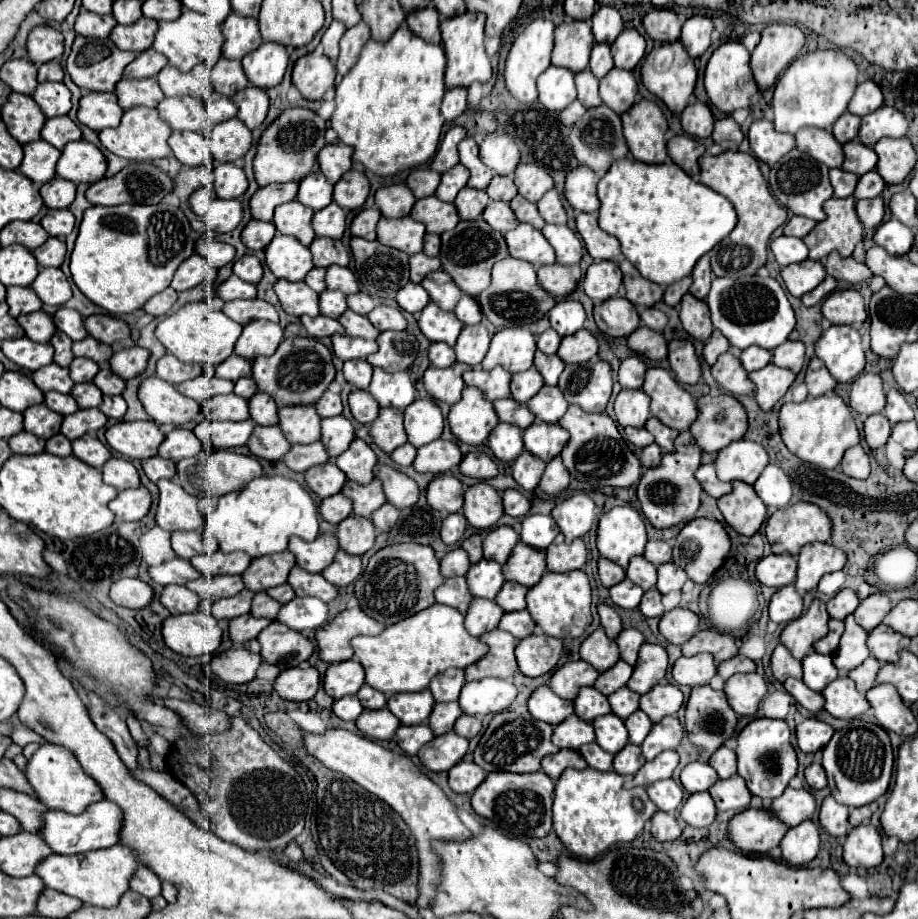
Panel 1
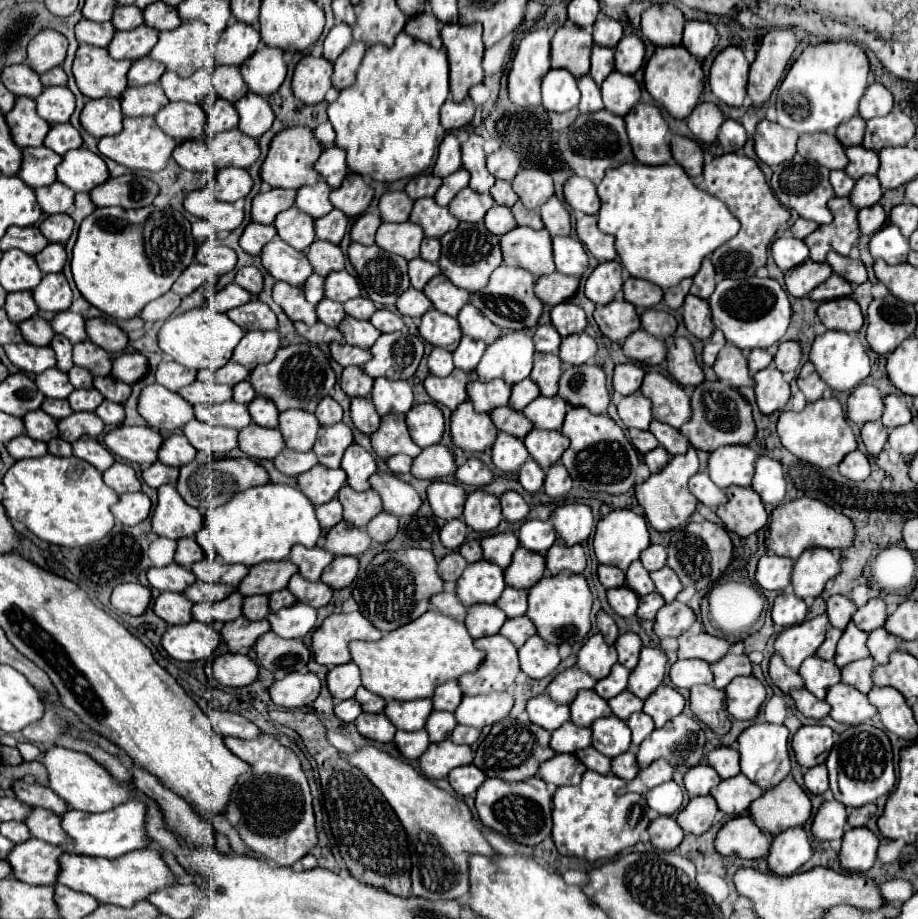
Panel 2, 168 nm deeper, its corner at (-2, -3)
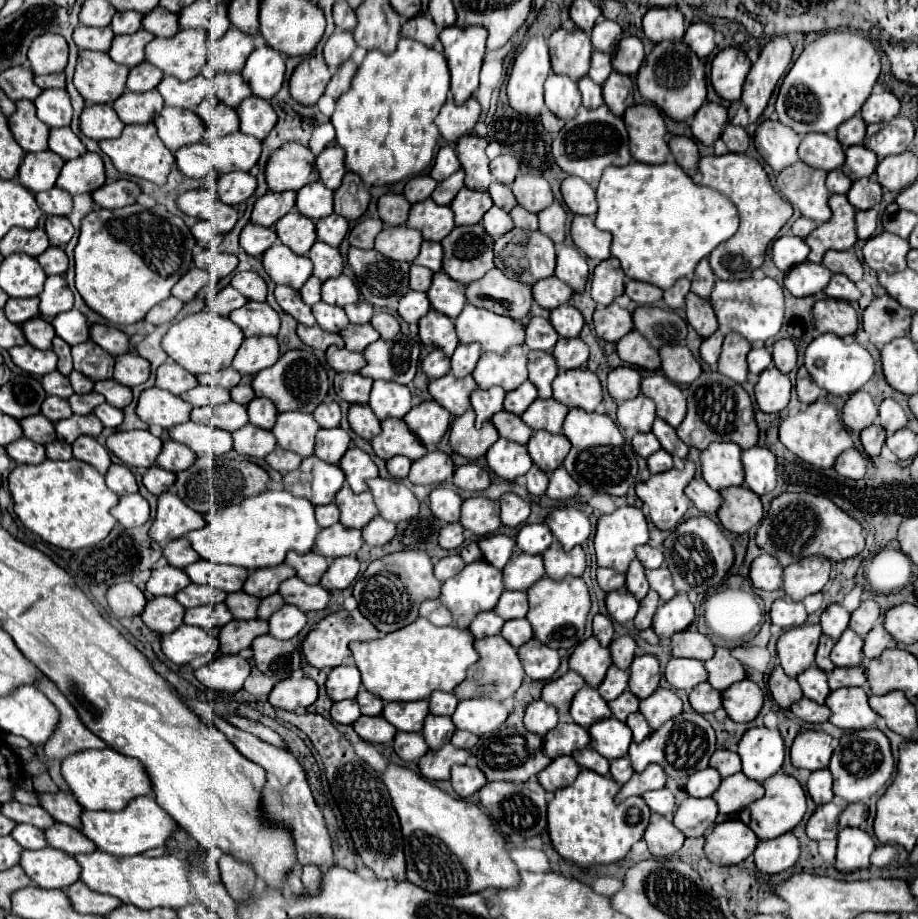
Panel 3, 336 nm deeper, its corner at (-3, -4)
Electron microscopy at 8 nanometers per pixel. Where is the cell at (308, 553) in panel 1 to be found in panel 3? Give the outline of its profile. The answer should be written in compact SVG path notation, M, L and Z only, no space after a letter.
M290 551L286 555L286 563L296 569L296 575L304 583L310 583L310 585L318 583L320 577L324 575L324 571L328 569L328 559L322 557L322 555L318 555L318 553L314 553L314 551L304 553L304 555L300 555L296 551Z

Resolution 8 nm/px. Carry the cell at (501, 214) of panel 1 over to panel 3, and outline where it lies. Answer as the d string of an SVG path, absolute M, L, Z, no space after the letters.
M492 207L492 209L482 217L482 225L484 225L486 233L492 235L494 239L506 235L506 233L514 227L510 215L508 215L504 209L500 209L500 207Z

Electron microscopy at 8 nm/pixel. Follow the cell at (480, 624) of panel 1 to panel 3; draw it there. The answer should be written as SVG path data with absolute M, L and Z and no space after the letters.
M486 611L486 613L478 613L478 617L474 617L468 629L474 633L476 639L482 639L486 635L498 635L502 625L504 625L502 617L498 617L494 611Z

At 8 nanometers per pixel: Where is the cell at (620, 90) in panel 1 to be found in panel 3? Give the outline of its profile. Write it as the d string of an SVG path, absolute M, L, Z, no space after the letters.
M610 73L610 77L606 79L606 83L602 85L602 95L604 95L604 103L608 105L608 109L612 113L624 115L624 111L634 105L634 83L630 77L622 75L622 73Z

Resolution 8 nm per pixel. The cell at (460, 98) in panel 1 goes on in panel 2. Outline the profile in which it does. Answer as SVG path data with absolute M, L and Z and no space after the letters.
M451 98L441 106L441 124L445 130L457 130L467 126L475 114L475 104L471 98L463 102L453 102Z

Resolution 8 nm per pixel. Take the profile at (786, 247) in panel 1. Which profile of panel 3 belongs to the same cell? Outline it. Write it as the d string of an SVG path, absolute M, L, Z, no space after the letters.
M784 235L778 237L772 245L772 261L784 273L794 265L806 261L806 257L808 257L808 245L804 243L802 237Z

